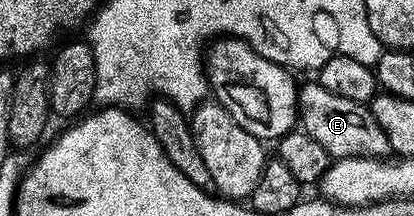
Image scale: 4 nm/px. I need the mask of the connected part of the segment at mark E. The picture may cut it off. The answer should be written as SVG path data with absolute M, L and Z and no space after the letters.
M316 81L301 83L297 93L297 110L299 123L304 131L333 159L343 157L385 157L390 154L387 137L370 114L364 103L347 101L347 97L335 97L335 93L327 93Z

